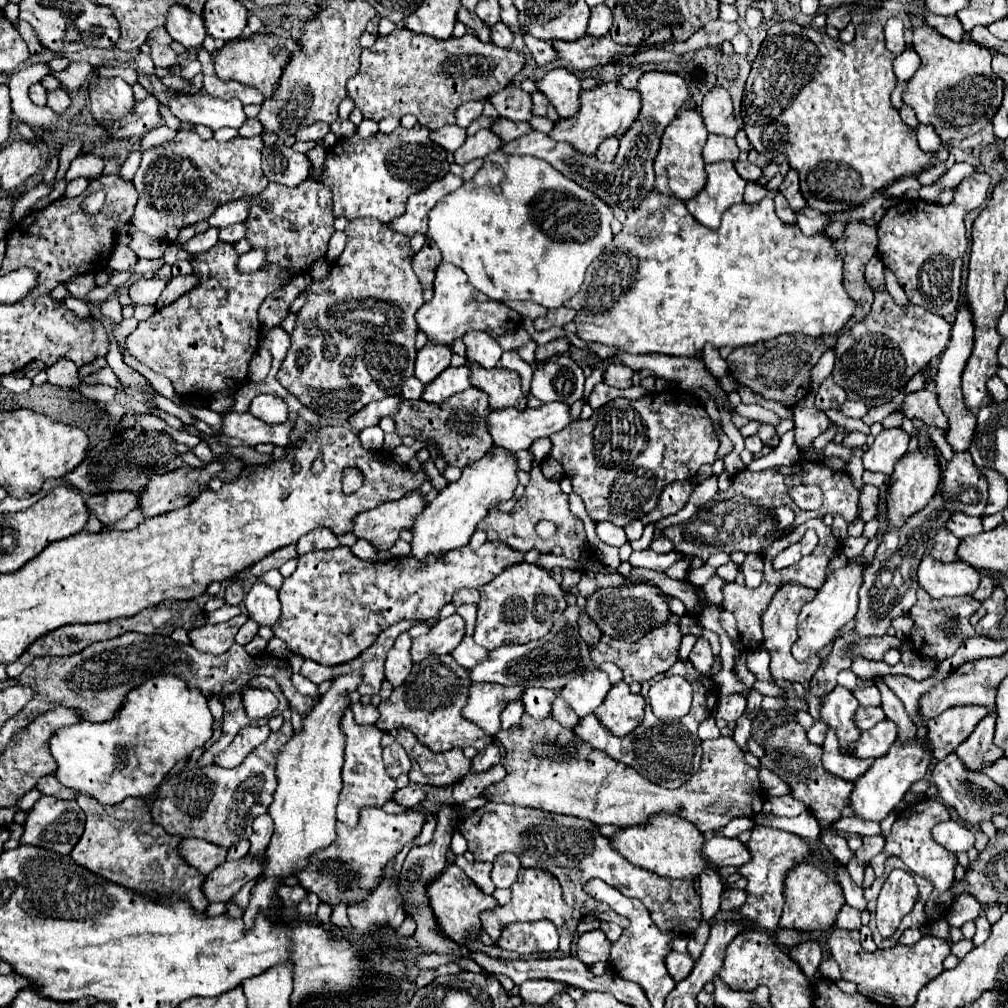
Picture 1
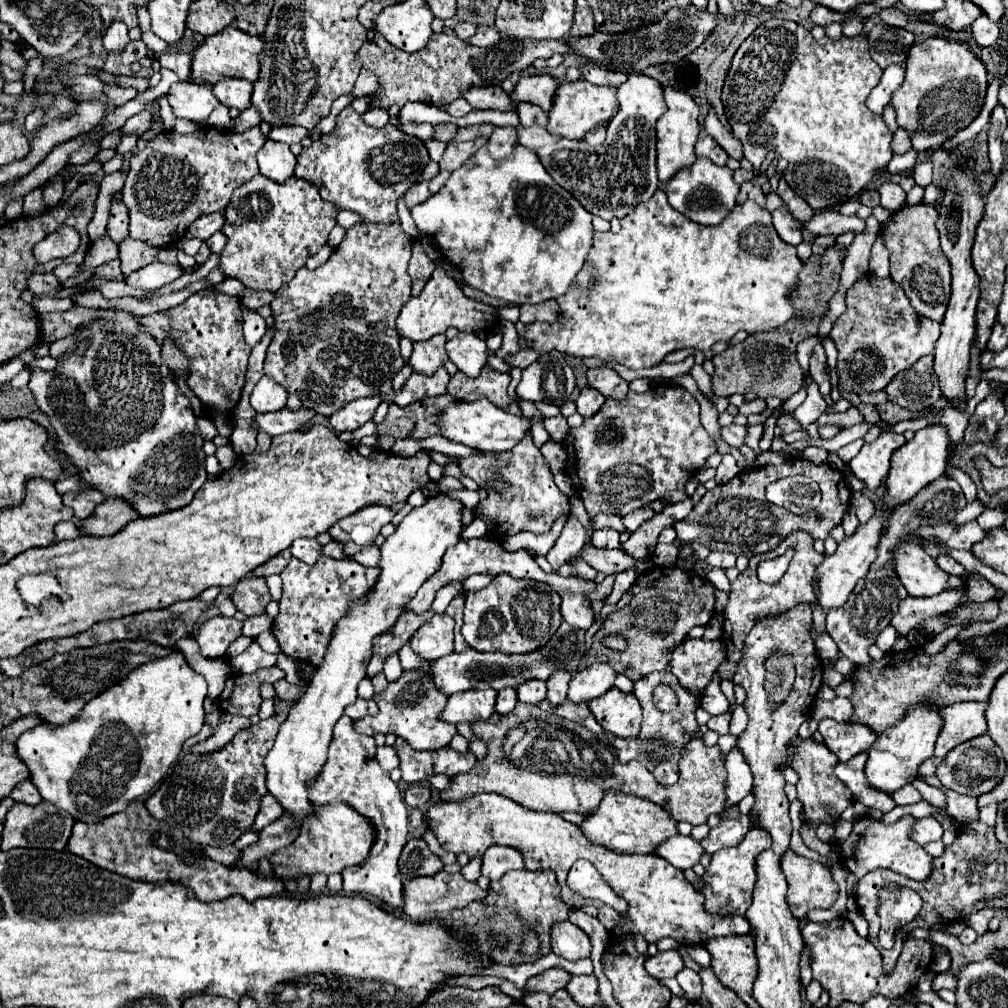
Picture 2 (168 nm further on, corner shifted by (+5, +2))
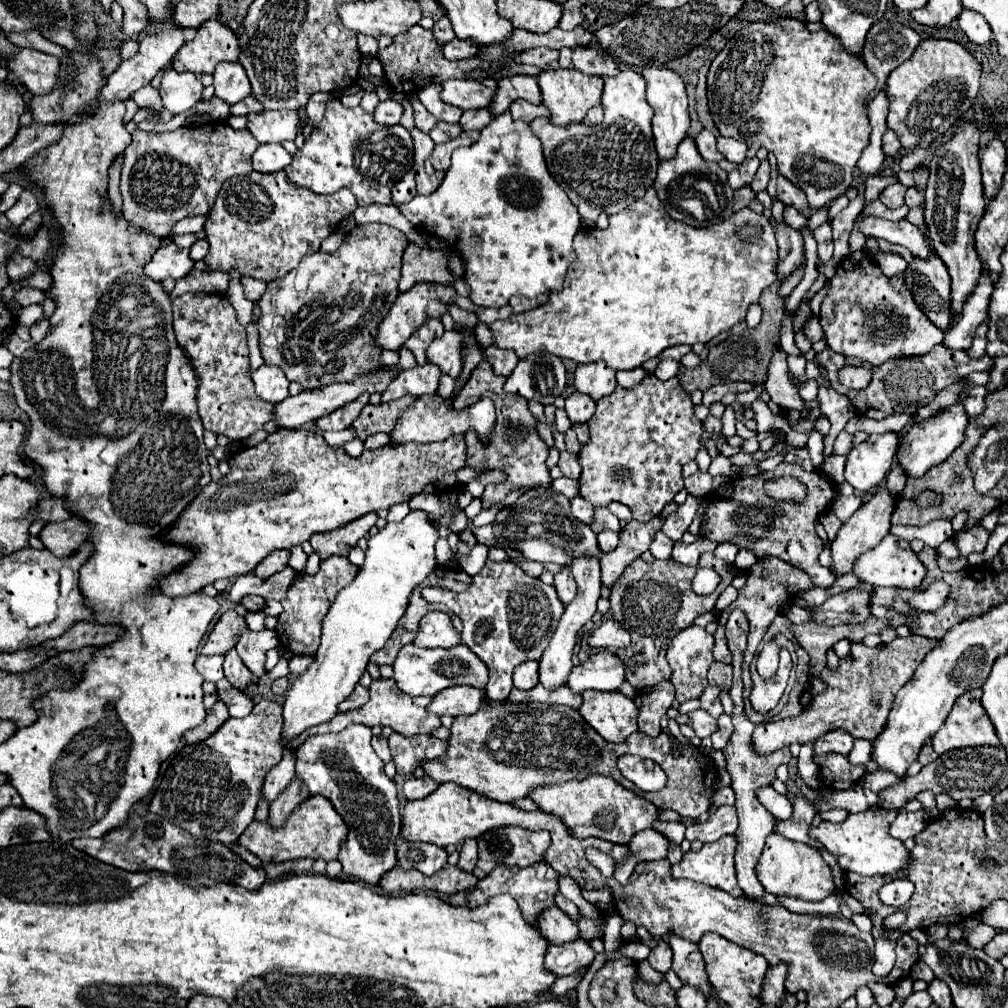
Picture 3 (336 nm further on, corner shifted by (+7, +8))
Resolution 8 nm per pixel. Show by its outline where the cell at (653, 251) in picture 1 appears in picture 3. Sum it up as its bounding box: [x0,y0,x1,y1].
[488,188,778,370]

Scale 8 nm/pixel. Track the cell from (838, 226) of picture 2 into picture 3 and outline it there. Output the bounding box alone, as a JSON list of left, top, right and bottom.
[856,218,932,260]

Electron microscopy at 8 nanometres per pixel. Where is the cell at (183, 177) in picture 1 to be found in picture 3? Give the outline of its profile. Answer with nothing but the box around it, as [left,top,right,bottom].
[120,120,258,238]

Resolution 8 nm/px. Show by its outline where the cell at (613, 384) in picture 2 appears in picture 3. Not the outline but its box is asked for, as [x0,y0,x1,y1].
[574,362,616,400]

